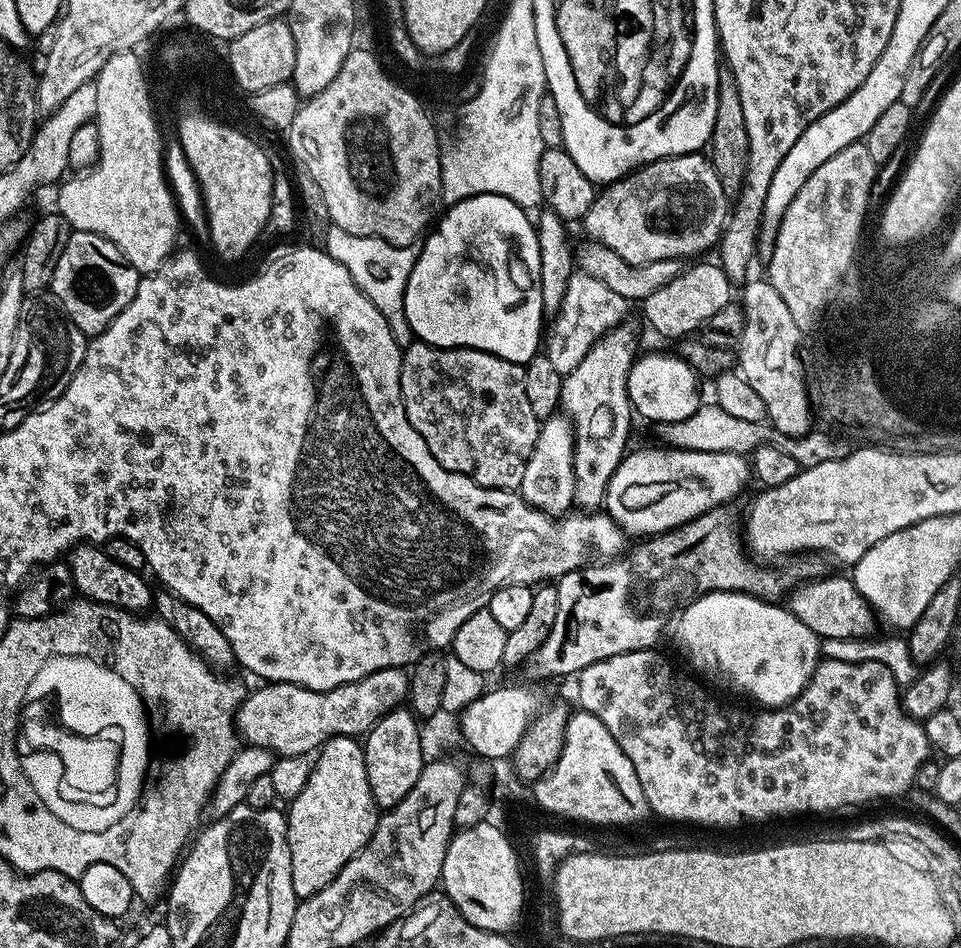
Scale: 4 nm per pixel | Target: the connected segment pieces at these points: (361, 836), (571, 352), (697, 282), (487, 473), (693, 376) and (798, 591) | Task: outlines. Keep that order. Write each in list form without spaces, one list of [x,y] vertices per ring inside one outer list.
[[[332,736],[320,747],[312,760],[312,769],[310,770],[310,779],[306,781],[306,790],[302,790],[302,794],[298,794],[298,798],[294,798],[287,805],[286,815],[288,817],[288,845],[290,846],[290,882],[294,882],[294,894],[296,897],[300,900],[305,900],[314,894],[318,894],[318,890],[322,890],[322,886],[330,886],[330,882],[334,882],[334,878],[338,878],[342,866],[346,866],[346,862],[350,862],[350,858],[357,856],[366,846],[366,842],[370,842],[370,838],[376,829],[376,824],[380,821],[381,813],[376,807],[374,794],[370,790],[370,778],[366,778],[364,749],[359,739],[350,736]]]
[[[576,270],[566,282],[566,294],[562,298],[562,306],[551,317],[542,336],[542,353],[550,358],[558,374],[566,377],[586,354],[590,354],[590,346],[598,342],[616,324],[625,319],[630,302],[622,298],[622,294],[614,294],[598,278],[590,278],[590,274]]]
[[[719,263],[696,264],[693,268],[691,265],[685,267],[678,278],[674,278],[674,282],[666,282],[666,286],[654,290],[650,298],[642,301],[644,316],[658,335],[688,338],[699,333],[703,324],[724,306],[733,303],[732,288],[733,281],[720,269]]]
[[[419,342],[409,344],[403,354],[400,389],[406,418],[426,438],[430,454],[438,458],[447,472],[468,476],[480,488],[519,489],[541,426],[526,398],[525,365],[506,362],[506,358],[473,348],[435,348]]]
[[[652,352],[639,355],[627,376],[627,394],[633,411],[650,424],[676,423],[686,420],[702,405],[698,374],[678,354]]]
[[[825,574],[819,580],[797,584],[786,596],[786,607],[803,625],[808,626],[820,640],[826,638],[860,638],[873,635],[878,617],[872,606],[858,594],[854,582],[847,575]]]

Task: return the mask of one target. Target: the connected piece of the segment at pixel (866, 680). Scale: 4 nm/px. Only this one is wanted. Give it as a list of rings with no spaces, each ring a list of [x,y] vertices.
[[[643,648],[630,650],[626,654],[614,654],[614,658],[602,658],[602,662],[594,662],[583,668],[575,681],[576,696],[580,699],[579,707],[594,714],[594,718],[598,718],[598,722],[602,722],[606,730],[610,730],[614,742],[622,746],[622,754],[630,758],[634,774],[638,774],[638,782],[642,782],[642,794],[646,794],[649,809],[655,815],[657,812],[668,820],[685,820],[688,824],[709,824],[712,828],[732,828],[735,824],[748,824],[751,820],[772,820],[775,816],[796,816],[799,812],[836,812],[839,808],[850,807],[851,804],[868,804],[871,800],[892,800],[895,796],[903,797],[913,787],[918,768],[930,759],[924,725],[904,711],[894,674],[890,674],[890,670],[882,666],[882,662],[863,660],[851,664],[821,659],[808,684],[790,703],[784,707],[756,710],[758,712],[753,716],[748,708],[728,709],[726,705],[719,704],[703,688],[705,685],[699,679],[696,680],[683,680],[682,677],[676,676],[671,662],[660,650]]]

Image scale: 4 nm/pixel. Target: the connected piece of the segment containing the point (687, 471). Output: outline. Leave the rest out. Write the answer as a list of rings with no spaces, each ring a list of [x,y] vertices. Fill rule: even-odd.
[[[667,446],[656,448],[640,448],[629,451],[624,460],[614,470],[608,483],[608,492],[604,496],[603,507],[607,515],[612,517],[618,527],[629,537],[651,538],[661,532],[670,532],[687,524],[689,520],[697,520],[712,508],[727,505],[744,487],[750,484],[750,464],[738,453],[695,452],[690,449],[678,449]]]

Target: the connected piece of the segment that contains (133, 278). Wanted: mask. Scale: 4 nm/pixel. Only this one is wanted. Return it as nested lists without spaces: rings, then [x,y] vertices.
[[[73,231],[66,242],[66,250],[62,250],[62,258],[58,258],[50,292],[56,295],[55,303],[63,308],[70,322],[91,338],[106,330],[106,326],[130,306],[141,275],[137,268],[126,262],[122,250],[118,250],[114,242],[98,234]]]

